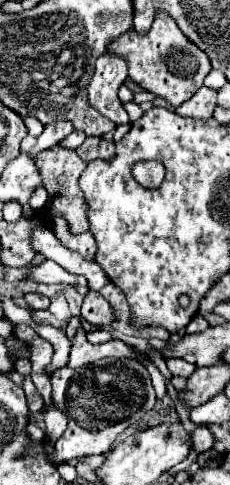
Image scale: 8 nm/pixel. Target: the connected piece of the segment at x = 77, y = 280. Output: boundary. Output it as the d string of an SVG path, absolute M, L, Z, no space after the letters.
M44 260L38 266L32 266L28 272L28 280L38 284L72 284L72 286L86 286L84 276L72 274L66 268L60 268L60 264L52 260Z

